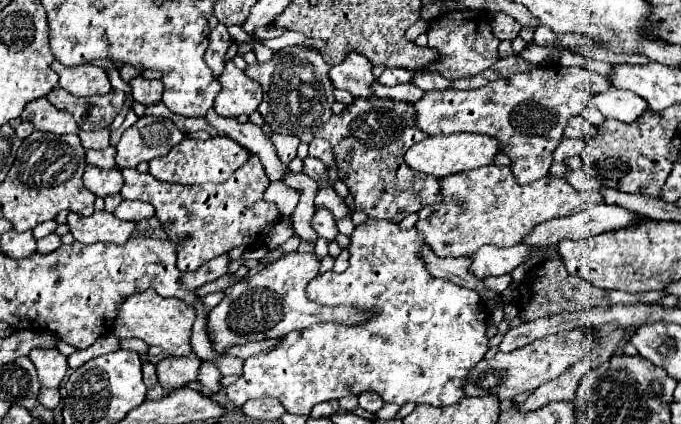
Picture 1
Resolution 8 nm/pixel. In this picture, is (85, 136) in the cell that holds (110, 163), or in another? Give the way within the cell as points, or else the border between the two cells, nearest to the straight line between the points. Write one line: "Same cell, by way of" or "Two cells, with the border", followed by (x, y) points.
Two cells, with the border (85, 150), (104, 150), (110, 146)

